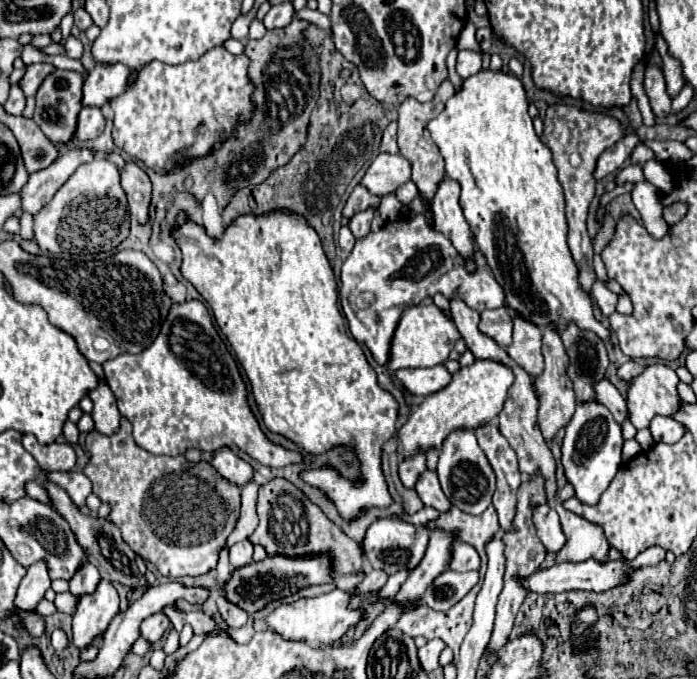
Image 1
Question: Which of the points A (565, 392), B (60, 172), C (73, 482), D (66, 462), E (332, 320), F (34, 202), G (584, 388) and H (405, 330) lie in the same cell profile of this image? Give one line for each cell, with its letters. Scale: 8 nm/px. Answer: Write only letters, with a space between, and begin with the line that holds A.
A
B F
C
D
E
G
H

